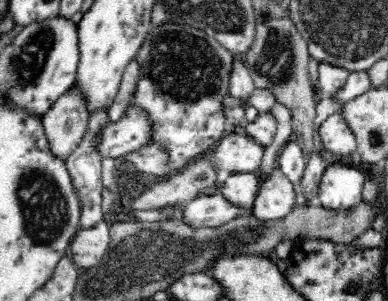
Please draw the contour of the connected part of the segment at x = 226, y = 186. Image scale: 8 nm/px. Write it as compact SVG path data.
M259 172L231 173L222 178L218 191L239 207L251 207L263 178Z

